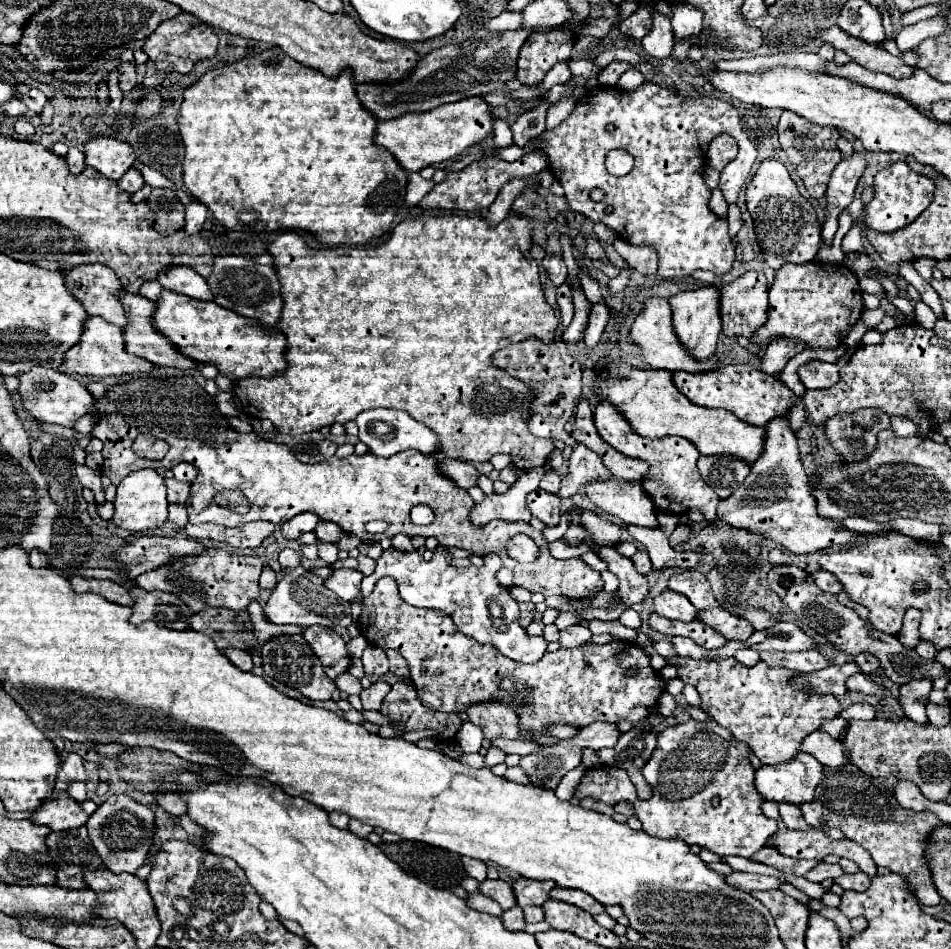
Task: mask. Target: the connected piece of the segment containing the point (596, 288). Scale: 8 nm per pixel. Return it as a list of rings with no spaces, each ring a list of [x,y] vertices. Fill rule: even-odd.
[[[579,270],[578,277],[582,286],[584,286],[584,294],[586,294],[586,298],[594,298],[592,302],[600,302],[600,304],[604,304],[604,296],[602,296],[602,292],[600,292],[600,286],[597,284],[597,282],[588,280],[582,270]]]

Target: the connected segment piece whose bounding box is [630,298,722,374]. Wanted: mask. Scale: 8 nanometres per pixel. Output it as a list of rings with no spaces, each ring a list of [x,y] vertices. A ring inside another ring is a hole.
[[[650,298],[644,306],[644,310],[638,314],[638,318],[634,320],[632,328],[630,328],[630,340],[636,342],[638,346],[644,348],[644,360],[652,366],[652,368],[662,368],[662,370],[686,370],[686,372],[710,372],[714,368],[718,368],[722,362],[718,358],[718,354],[712,354],[706,360],[698,360],[692,354],[688,354],[688,348],[684,348],[684,344],[680,344],[674,328],[672,328],[672,320],[670,320],[670,306],[664,298]]]

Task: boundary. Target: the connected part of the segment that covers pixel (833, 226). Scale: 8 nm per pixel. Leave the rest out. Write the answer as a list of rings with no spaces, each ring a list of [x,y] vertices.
[[[852,154],[850,158],[842,158],[842,162],[832,172],[832,178],[826,190],[826,198],[828,198],[826,222],[822,224],[822,238],[828,244],[832,242],[832,236],[838,230],[838,214],[854,198],[854,190],[864,172],[864,166],[866,166],[866,158],[862,158],[860,154]]]

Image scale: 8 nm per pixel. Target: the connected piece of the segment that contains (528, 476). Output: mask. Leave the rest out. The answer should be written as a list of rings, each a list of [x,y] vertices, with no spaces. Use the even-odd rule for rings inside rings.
[[[530,468],[522,470],[518,482],[510,486],[506,494],[492,494],[484,502],[478,502],[472,510],[472,524],[486,524],[486,520],[524,520],[532,518],[526,506],[526,494],[536,490],[538,482],[546,476],[546,468]]]

